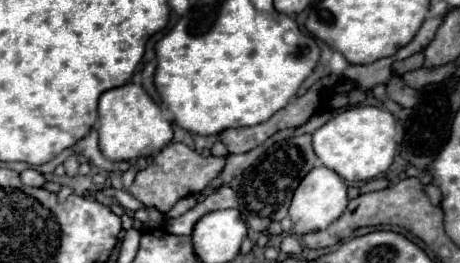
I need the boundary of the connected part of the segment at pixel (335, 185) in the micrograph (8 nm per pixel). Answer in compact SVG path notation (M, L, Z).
M314 167L298 185L292 203L290 203L290 219L292 219L292 233L302 237L308 233L316 233L316 231L324 231L332 221L336 221L348 203L348 185L346 181L332 169L328 167Z

